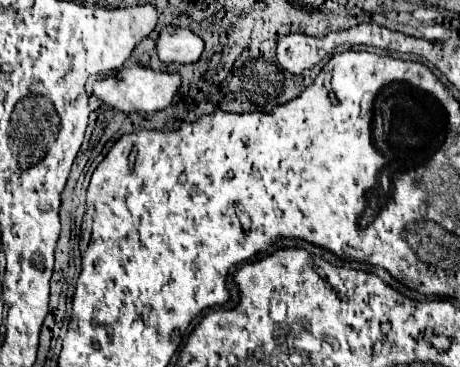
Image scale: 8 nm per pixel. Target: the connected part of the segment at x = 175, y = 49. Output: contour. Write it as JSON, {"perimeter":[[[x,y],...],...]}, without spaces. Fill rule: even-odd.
{"perimeter":[[[177,26],[163,28],[157,40],[157,54],[163,62],[197,62],[201,58],[203,48],[205,42],[197,34]]]}

